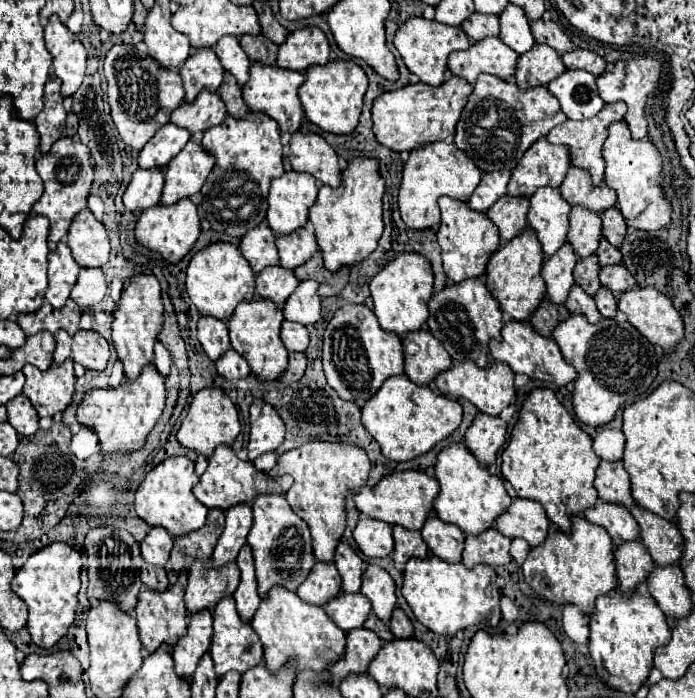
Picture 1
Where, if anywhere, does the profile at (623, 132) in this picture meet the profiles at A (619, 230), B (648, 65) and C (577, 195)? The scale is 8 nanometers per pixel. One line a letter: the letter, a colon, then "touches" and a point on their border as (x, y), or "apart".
A: touches (622, 215)
B: touches (630, 131)
C: touches (612, 189)

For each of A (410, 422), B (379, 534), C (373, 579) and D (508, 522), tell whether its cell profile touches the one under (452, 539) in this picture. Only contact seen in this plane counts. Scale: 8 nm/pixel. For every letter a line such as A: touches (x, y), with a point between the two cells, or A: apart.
A: apart
B: apart
C: apart
D: apart

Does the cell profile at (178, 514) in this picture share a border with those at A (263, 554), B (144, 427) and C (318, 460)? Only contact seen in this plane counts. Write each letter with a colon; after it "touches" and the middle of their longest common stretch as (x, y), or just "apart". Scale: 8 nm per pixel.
A: apart
B: apart
C: apart

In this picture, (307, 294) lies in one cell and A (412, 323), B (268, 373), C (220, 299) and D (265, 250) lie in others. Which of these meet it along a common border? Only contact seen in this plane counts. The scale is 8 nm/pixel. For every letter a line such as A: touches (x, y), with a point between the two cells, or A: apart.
A: apart
B: touches (282, 313)
C: apart
D: apart

